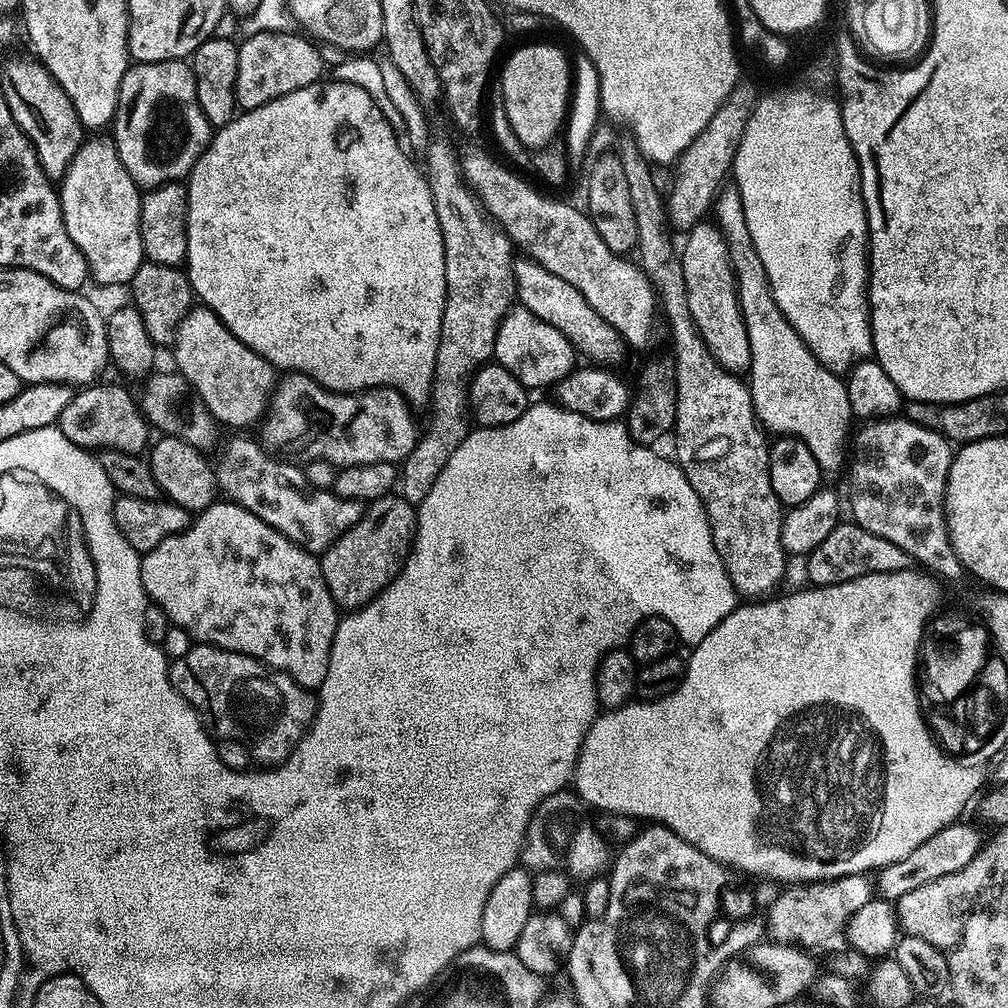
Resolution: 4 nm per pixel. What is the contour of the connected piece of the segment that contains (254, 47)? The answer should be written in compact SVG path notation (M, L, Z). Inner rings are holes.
M287 31L262 32L245 35L238 44L238 78L234 86L237 109L249 112L274 98L282 98L282 94L290 94L294 90L302 90L302 86L310 86L321 79L324 72L324 60L317 45L311 39L303 40L300 36L290 36Z

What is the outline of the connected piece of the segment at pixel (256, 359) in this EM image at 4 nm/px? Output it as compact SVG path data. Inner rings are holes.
M203 306L189 309L176 330L174 350L175 367L180 375L188 379L212 417L221 425L229 424L236 428L232 430L248 430L244 428L265 419L278 385L277 369L266 358L254 354L250 346L234 338L211 310Z

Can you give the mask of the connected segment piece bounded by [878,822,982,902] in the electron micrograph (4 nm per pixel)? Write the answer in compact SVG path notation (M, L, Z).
M957 822L938 830L938 834L934 834L934 838L926 838L926 842L922 842L922 846L918 846L918 850L906 854L906 858L902 858L902 862L894 862L890 866L879 869L879 895L883 899L895 902L902 898L902 894L910 894L910 890L918 890L918 886L926 886L926 882L934 882L946 874L954 874L958 870L962 870L962 866L969 864L982 847L979 830L972 824L964 823Z

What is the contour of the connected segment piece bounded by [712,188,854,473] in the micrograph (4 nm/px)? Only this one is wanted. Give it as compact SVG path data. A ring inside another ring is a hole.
M734 188L723 189L713 203L712 212L727 238L736 274L740 309L750 341L748 385L757 420L767 431L776 432L775 435L795 436L806 442L821 471L832 472L843 462L845 465L850 426L854 423L847 383L817 359L778 308L766 275L764 257L750 238L740 193Z

